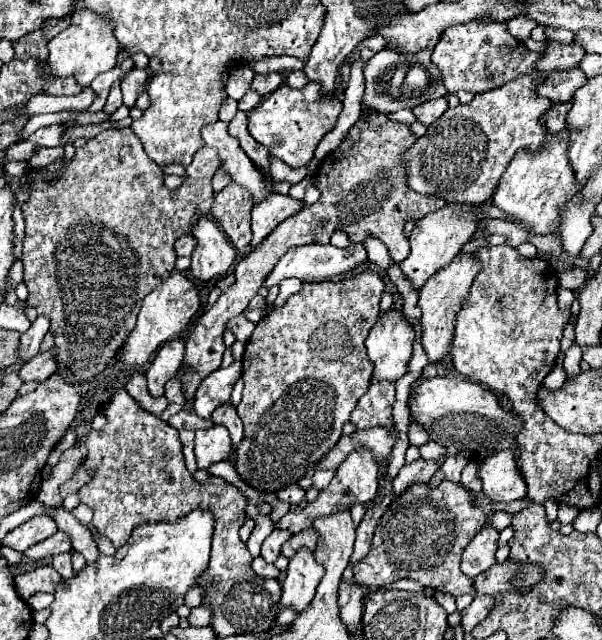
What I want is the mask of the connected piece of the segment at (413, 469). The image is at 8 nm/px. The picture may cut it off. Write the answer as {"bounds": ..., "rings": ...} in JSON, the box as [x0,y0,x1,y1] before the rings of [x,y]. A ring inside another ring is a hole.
{"bounds":[392,460,442,498],"rings":[[[416,460],[412,464],[406,464],[398,476],[392,480],[392,496],[398,498],[408,486],[412,486],[414,482],[428,482],[432,478],[432,474],[440,468],[442,462],[424,462],[424,460]]]}

